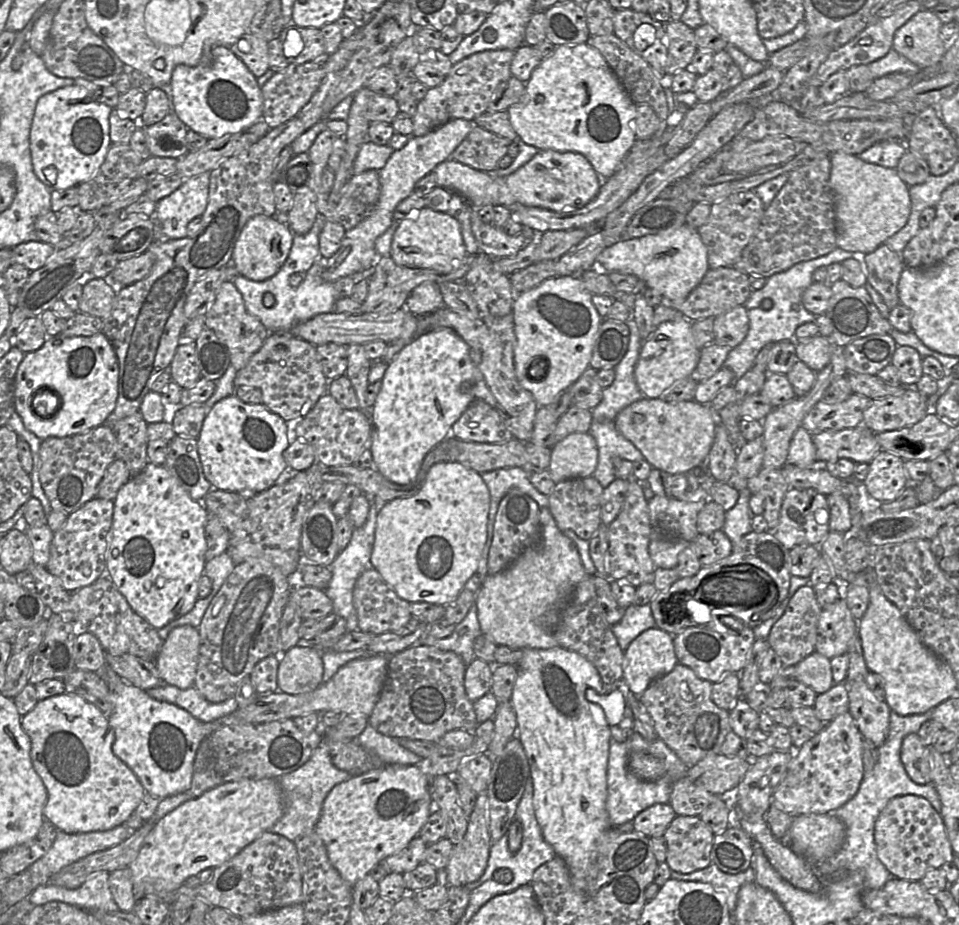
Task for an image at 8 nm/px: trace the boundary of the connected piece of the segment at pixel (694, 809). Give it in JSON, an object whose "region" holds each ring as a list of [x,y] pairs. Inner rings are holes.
{"region":[[[686,776],[674,785],[669,799],[669,805],[677,816],[700,816],[710,805],[723,798],[697,787]]]}

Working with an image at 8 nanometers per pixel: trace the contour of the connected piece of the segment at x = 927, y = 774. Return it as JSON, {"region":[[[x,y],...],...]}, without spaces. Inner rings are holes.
{"region":[[[916,733],[904,738],[900,756],[907,774],[915,783],[919,785],[932,783],[930,751]]]}

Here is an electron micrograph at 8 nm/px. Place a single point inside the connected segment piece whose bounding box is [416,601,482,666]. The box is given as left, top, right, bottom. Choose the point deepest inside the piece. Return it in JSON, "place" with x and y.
{"place":[461,641]}

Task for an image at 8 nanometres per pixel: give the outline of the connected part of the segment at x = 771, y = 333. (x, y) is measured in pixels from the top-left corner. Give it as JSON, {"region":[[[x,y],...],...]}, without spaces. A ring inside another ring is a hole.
{"region":[[[836,247],[827,255],[798,263],[784,272],[770,276],[767,278],[764,287],[760,290],[751,290],[743,306],[748,312],[748,333],[739,345],[730,350],[723,367],[730,369],[734,373],[735,380],[738,380],[752,368],[757,355],[764,346],[784,340],[793,340],[798,326],[804,323],[814,322],[816,319],[815,315],[805,309],[802,302],[804,291],[814,282],[814,272],[820,267],[841,263],[847,259],[855,258],[855,260],[862,262],[864,255],[866,254],[852,253]],[[764,299],[770,299],[773,302],[772,308],[768,311],[760,308]]]}

